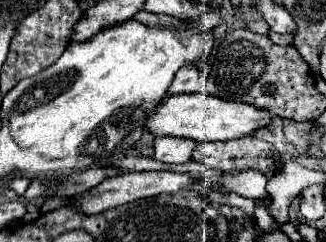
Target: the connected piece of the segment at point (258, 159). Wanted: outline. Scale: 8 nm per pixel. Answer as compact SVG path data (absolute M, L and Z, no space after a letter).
M254 136L228 142L198 142L194 148L194 160L220 172L232 168L256 168L268 174L268 178L282 172L284 166L278 150Z

